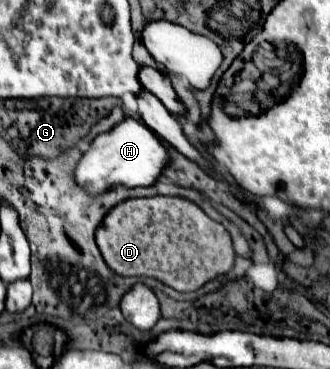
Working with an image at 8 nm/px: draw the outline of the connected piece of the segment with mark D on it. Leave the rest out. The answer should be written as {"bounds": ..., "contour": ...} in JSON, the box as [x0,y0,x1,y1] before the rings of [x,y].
{"bounds":[95,197,235,291],"contour":[[[183,197],[127,199],[111,209],[95,233],[99,251],[117,275],[155,277],[177,291],[197,291],[217,275],[229,273],[235,251],[227,229]]]}

